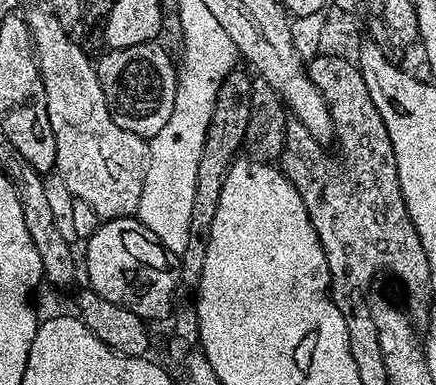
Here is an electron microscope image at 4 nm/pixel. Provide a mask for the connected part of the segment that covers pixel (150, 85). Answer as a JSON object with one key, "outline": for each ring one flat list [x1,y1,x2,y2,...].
{"outline":[[153,40,130,48,108,50,94,62,114,124,145,140,152,139,174,112,178,66,173,55,171,58,160,44]]}

